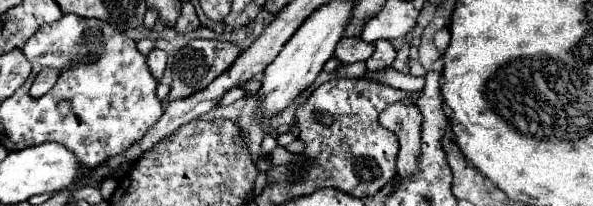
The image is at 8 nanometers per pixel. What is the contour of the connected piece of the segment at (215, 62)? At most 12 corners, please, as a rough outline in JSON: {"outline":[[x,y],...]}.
{"outline":[[193,39],[175,55],[169,101],[231,67],[239,45]]}

